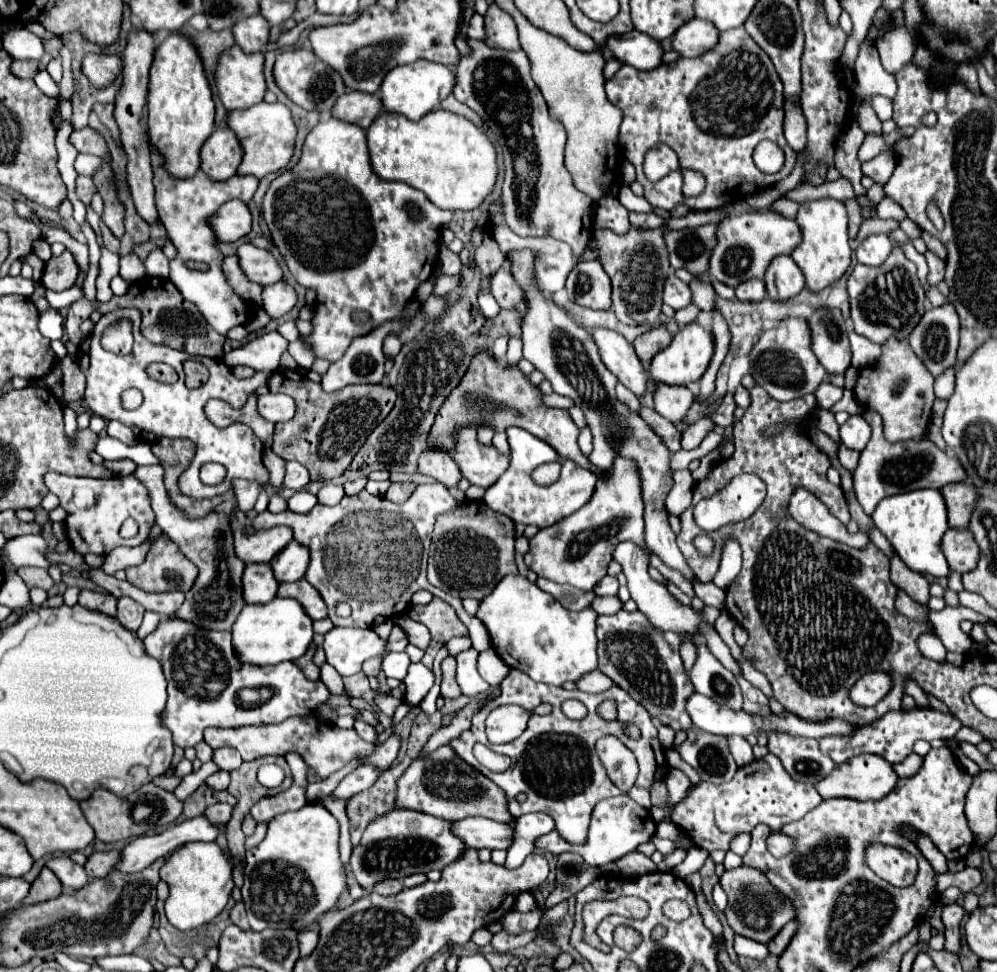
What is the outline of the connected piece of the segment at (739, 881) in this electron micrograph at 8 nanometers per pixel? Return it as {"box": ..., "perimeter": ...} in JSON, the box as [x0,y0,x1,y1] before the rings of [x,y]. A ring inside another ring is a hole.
{"box":[719,865,793,943],"perimeter":[[[741,865],[737,869],[725,871],[719,883],[729,897],[729,905],[725,909],[727,923],[737,935],[755,939],[759,943],[769,943],[779,933],[779,929],[793,919],[791,903],[783,901],[783,897],[779,897],[779,893],[775,893],[775,889],[771,889],[771,885],[767,885],[767,881],[763,881],[763,877],[755,873],[755,869],[747,869]],[[769,895],[771,895],[771,901],[769,901]]]}

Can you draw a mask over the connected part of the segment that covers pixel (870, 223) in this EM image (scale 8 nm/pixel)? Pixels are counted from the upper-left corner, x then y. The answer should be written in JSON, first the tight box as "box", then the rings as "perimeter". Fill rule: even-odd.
{"box":[857,217,900,241],"perimeter":[[[874,217],[875,220],[864,220],[860,226],[857,240],[862,241],[866,237],[875,233],[885,233],[888,234],[892,230],[899,228],[900,222],[893,219],[880,219],[879,217]]]}

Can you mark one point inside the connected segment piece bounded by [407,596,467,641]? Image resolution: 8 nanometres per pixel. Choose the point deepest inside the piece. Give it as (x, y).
(436, 616)

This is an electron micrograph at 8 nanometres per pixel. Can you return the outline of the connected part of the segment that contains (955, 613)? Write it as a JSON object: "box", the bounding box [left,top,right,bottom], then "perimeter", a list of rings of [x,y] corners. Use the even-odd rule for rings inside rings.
{"box":[929,607,981,653],"perimeter":[[[945,607],[943,611],[935,613],[935,611],[929,611],[929,621],[933,623],[935,627],[935,633],[939,635],[939,639],[943,641],[943,645],[949,649],[949,651],[957,651],[957,653],[967,653],[973,645],[973,639],[963,633],[959,629],[959,623],[963,619],[969,619],[969,621],[981,621],[981,615],[967,609],[967,607]]]}

